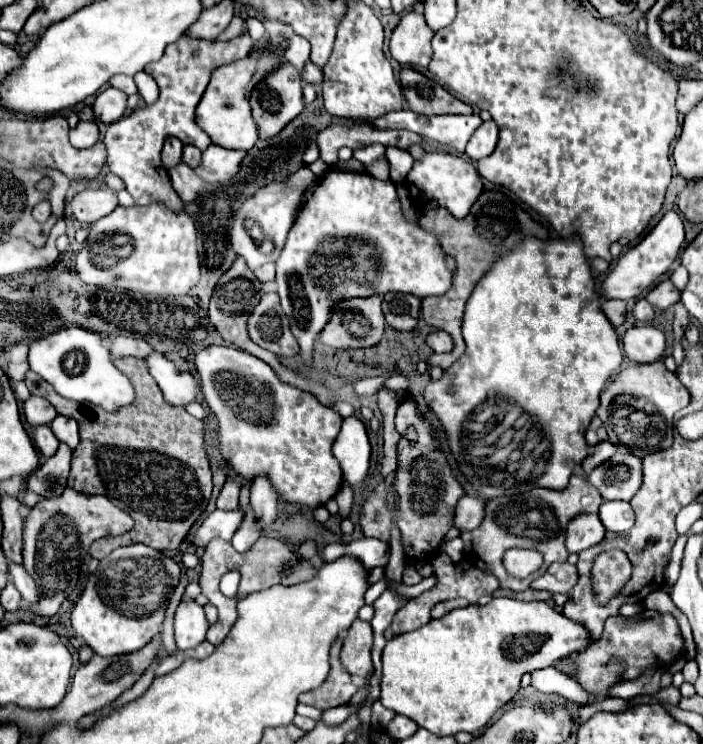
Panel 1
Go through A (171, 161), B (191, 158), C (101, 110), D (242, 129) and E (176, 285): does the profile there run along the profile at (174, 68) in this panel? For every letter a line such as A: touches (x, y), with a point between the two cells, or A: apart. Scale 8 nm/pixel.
A: touches (163, 147)
B: touches (194, 146)
C: touches (117, 119)
D: touches (205, 89)
E: touches (161, 204)

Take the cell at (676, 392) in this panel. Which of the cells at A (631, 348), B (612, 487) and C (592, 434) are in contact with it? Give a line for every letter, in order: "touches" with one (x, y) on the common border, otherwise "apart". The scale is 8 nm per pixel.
A: touches (646, 362)
B: touches (631, 453)
C: touches (603, 424)

